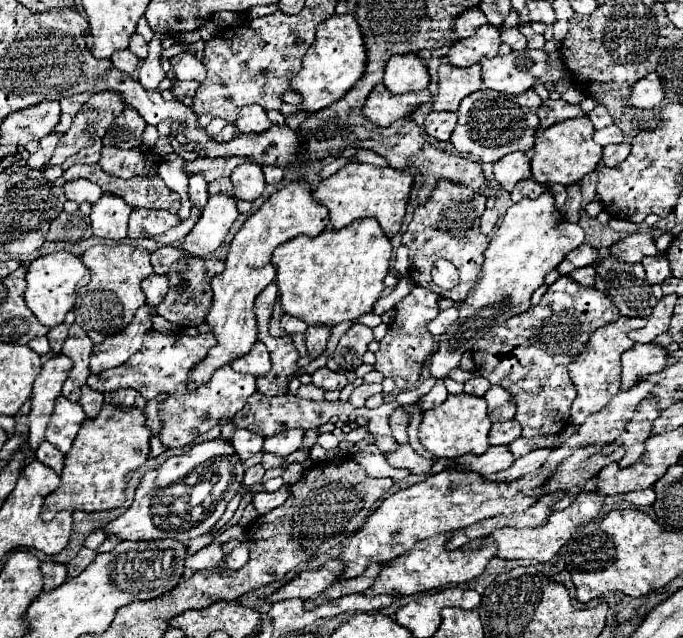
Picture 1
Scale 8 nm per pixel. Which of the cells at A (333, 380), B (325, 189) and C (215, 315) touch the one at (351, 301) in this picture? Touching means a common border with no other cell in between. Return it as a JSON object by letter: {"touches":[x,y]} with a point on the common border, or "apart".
{"A":"apart","B":{"touches":[363,218]},"C":{"touches":[287,241]}}

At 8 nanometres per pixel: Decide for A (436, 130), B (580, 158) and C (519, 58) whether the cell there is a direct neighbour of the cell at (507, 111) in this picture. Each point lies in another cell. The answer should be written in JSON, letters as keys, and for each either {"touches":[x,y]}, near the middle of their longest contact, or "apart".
{"A":{"touches":[454,127]},"B":{"touches":[533,140]},"C":{"touches":[506,93]}}

